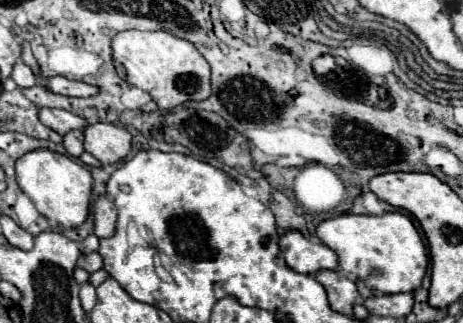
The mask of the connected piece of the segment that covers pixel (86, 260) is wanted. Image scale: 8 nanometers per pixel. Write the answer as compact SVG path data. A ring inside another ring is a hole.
M94 251L94 253L86 253L86 255L82 255L82 257L78 259L76 265L82 267L82 269L86 269L88 273L94 273L94 271L102 269L102 257L100 257L98 251Z

